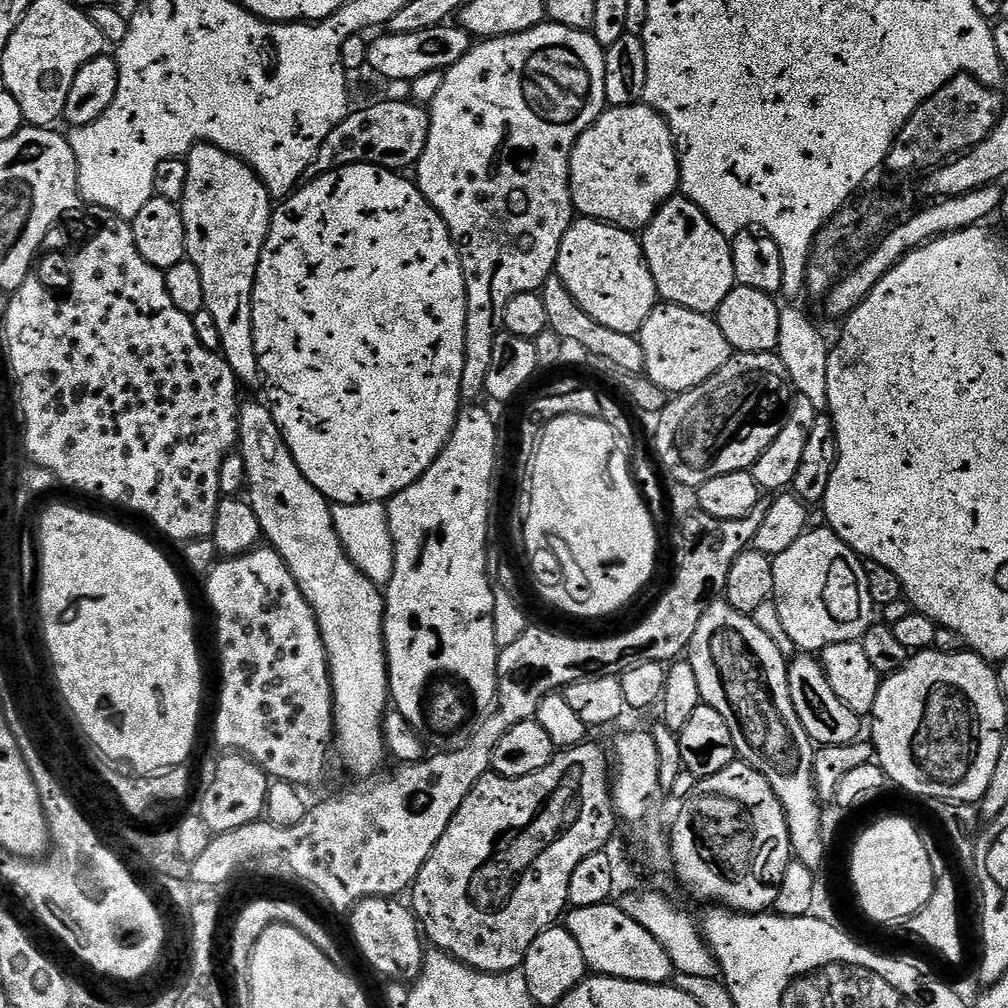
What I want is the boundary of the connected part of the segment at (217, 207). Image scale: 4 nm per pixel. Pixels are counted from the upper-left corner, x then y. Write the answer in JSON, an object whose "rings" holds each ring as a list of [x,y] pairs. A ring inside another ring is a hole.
{"rings":[[[196,144],[187,154],[186,194],[178,202],[184,219],[184,247],[187,259],[198,266],[202,274],[204,311],[214,318],[218,334],[222,337],[220,352],[230,370],[241,385],[257,384],[262,380],[258,354],[254,346],[254,318],[252,317],[252,295],[260,255],[272,225],[274,197],[260,180],[260,175],[239,156],[230,154],[213,144]]]}

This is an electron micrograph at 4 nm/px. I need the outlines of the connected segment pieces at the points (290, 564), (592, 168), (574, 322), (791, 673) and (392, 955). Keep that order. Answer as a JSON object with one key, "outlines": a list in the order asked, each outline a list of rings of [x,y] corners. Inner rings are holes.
{"outlines":[[[[245,399],[240,405],[240,439],[238,451],[246,462],[248,482],[246,499],[254,514],[262,522],[263,539],[276,549],[286,562],[290,574],[298,582],[302,594],[314,610],[320,633],[328,655],[328,669],[332,679],[332,701],[336,711],[336,730],[334,748],[344,759],[344,764],[356,776],[372,778],[381,771],[386,761],[384,744],[384,717],[390,708],[390,689],[388,686],[388,654],[384,650],[384,606],[385,593],[381,585],[354,566],[338,538],[334,526],[332,504],[320,491],[304,477],[302,470],[294,462],[284,441],[284,431],[274,422],[274,414],[267,403]]],[[[644,102],[621,108],[609,107],[576,139],[568,181],[572,187],[573,209],[581,217],[613,224],[625,232],[639,233],[647,228],[661,206],[677,195],[680,187],[680,153],[668,121]]],[[[555,274],[549,276],[539,293],[542,302],[546,302],[549,329],[567,340],[569,345],[575,346],[577,349],[579,349],[578,347],[585,348],[589,357],[606,358],[612,365],[616,365],[628,373],[639,375],[644,372],[646,354],[642,350],[639,339],[630,334],[618,334],[618,330],[610,330],[610,326],[602,326],[602,322],[594,322],[594,318],[590,318],[590,314],[586,314],[586,310],[582,310],[582,306],[578,306],[574,294],[570,294],[570,290],[566,290],[566,286],[559,276]]],[[[797,654],[791,657],[788,665],[788,685],[790,698],[794,702],[794,710],[798,710],[798,718],[806,730],[806,734],[820,746],[829,744],[857,743],[860,732],[861,717],[856,715],[838,694],[830,687],[823,666],[812,654]]],[[[368,897],[359,901],[350,912],[357,950],[368,959],[369,966],[377,968],[385,978],[400,978],[404,976],[403,972],[409,972],[409,977],[415,978],[424,966],[426,947],[422,929],[416,913],[407,903],[400,902],[396,898]]]]}

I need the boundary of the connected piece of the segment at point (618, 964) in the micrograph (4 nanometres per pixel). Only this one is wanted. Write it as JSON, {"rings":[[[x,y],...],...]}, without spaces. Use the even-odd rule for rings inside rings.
{"rings":[[[619,903],[572,908],[566,916],[566,927],[570,934],[574,934],[574,942],[578,942],[582,958],[597,976],[613,976],[643,984],[668,984],[673,979],[674,971],[666,950],[650,934],[650,930],[643,929],[624,914]]]}

